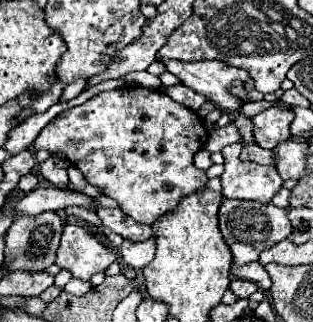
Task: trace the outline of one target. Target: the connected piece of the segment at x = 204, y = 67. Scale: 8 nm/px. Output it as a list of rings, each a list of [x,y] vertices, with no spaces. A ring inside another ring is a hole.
[[[168,60],[168,62],[164,62],[164,64],[166,64],[168,72],[176,74],[176,76],[182,80],[182,84],[186,84],[186,86],[192,88],[194,92],[204,94],[206,98],[210,98],[220,110],[232,114],[232,124],[238,128],[244,146],[248,146],[248,144],[254,142],[254,136],[252,136],[252,128],[254,128],[252,118],[248,118],[248,116],[242,114],[244,100],[238,98],[238,96],[234,96],[234,94],[230,92],[230,88],[232,88],[234,82],[248,82],[250,76],[248,76],[246,70],[234,68],[234,66],[230,66],[230,64],[226,64],[226,62],[218,62],[218,60],[204,60],[204,62],[180,62],[180,60]]]

